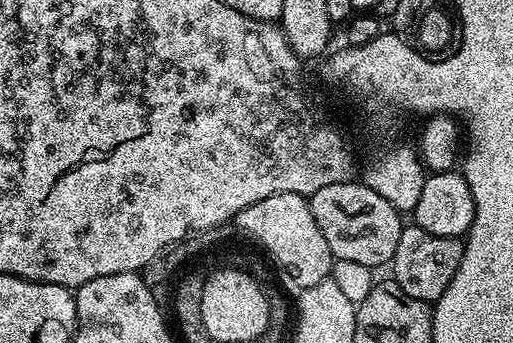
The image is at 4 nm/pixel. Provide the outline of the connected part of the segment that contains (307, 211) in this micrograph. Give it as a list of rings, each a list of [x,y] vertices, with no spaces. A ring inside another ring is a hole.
[[[272,194],[272,198],[264,198],[244,210],[240,210],[236,217],[236,225],[246,236],[259,240],[263,244],[265,255],[268,257],[273,271],[276,273],[276,280],[286,288],[291,288],[294,294],[303,292],[306,288],[316,286],[324,282],[330,275],[330,269],[334,266],[334,255],[328,250],[328,241],[324,234],[320,234],[320,226],[316,226],[316,218],[312,216],[310,201],[300,194]]]

